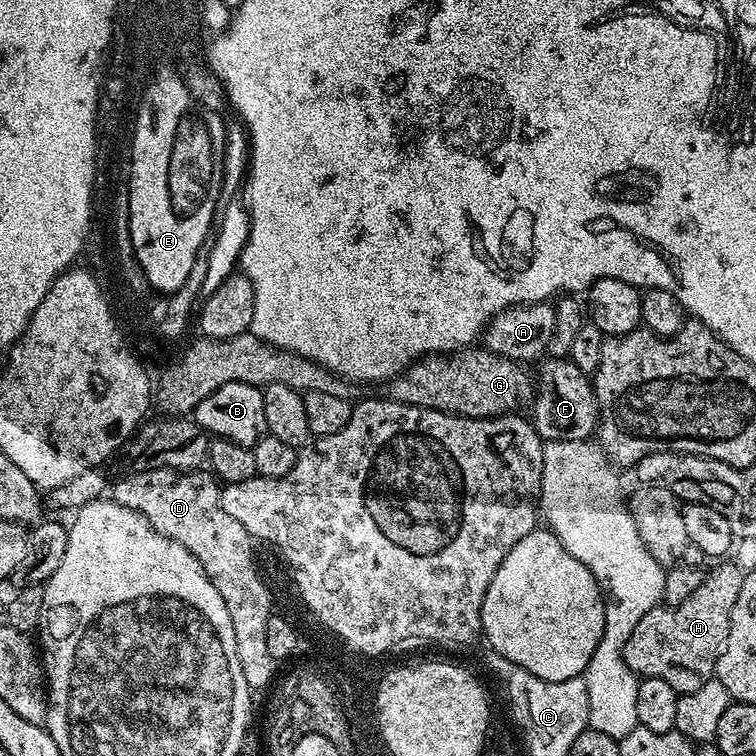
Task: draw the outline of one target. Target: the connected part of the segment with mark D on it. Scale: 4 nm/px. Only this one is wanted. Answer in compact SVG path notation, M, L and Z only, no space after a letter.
M147 468L144 472L129 471L129 476L124 476L120 481L113 483L110 488L111 499L117 504L127 508L135 508L166 538L178 542L178 546L186 546L194 558L206 570L206 578L222 594L222 602L226 602L226 610L230 610L230 622L234 622L234 642L238 646L238 662L242 662L242 675L246 677L248 687L253 690L271 685L278 676L278 662L270 658L266 646L266 622L272 617L272 594L269 585L256 573L256 560L252 557L252 544L254 538L231 514L222 510L220 501L221 485L215 475L204 470L194 472L179 472L173 468Z

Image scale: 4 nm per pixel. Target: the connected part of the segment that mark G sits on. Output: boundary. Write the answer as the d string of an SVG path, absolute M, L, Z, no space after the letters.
M469 346L458 352L425 356L414 364L408 365L398 376L387 381L387 399L397 400L399 404L409 404L419 408L429 408L439 412L449 412L452 416L469 416L475 420L486 420L489 416L506 416L517 411L520 403L531 401L534 384L528 381L521 365L515 360L507 360L488 351L483 346Z

